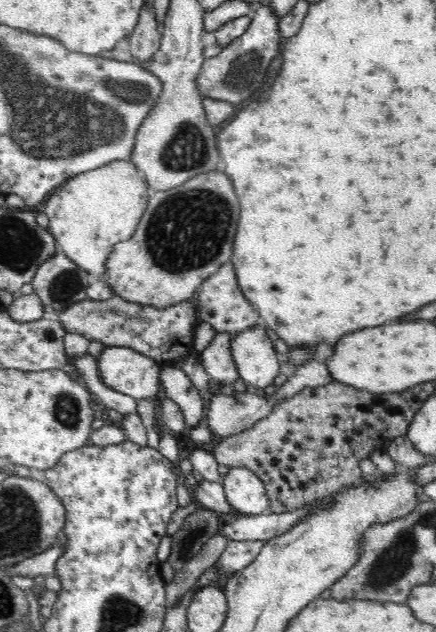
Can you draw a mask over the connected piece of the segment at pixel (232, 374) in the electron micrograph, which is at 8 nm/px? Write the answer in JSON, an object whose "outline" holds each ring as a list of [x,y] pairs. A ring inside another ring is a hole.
{"outline":[[[217,331],[217,333],[214,341],[205,349],[200,358],[214,385],[232,386],[240,377],[231,355],[232,338],[224,331]]]}

